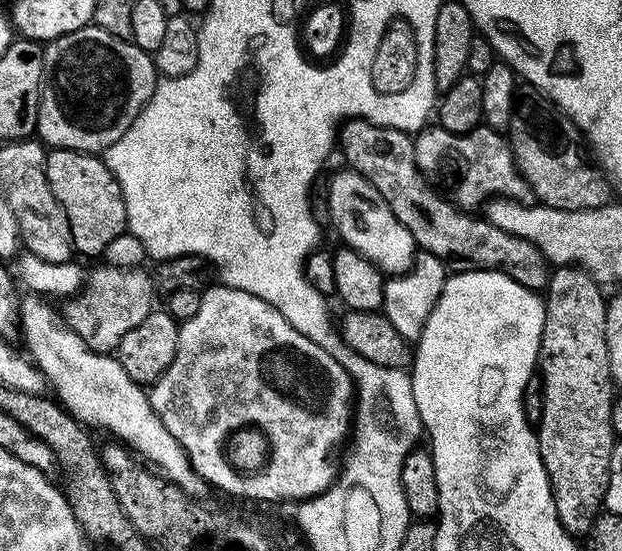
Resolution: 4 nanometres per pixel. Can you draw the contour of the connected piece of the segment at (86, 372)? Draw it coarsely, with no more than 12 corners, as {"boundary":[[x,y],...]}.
{"boundary":[[43,297],[19,303],[23,349],[85,427],[109,430],[190,496],[188,454],[119,358]]}

